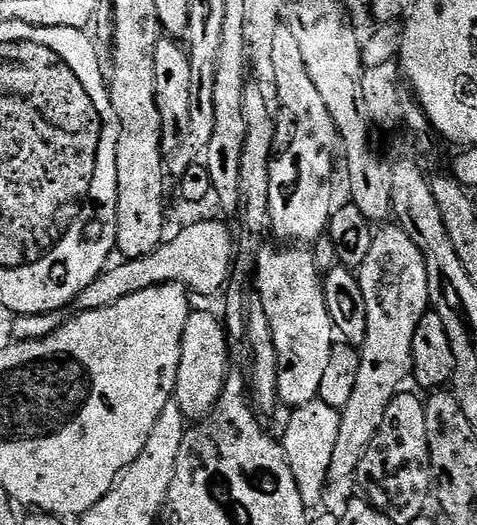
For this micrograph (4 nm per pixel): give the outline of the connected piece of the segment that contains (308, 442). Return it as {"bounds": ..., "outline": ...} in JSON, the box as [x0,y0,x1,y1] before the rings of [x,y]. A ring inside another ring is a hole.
{"bounds":[282,398,341,506],"outline":[[[318,398],[301,408],[294,409],[290,416],[292,418],[285,436],[283,435],[282,444],[297,485],[300,487],[301,497],[307,506],[313,506],[320,500],[325,484],[329,482],[330,464],[341,433],[340,411]]]}

